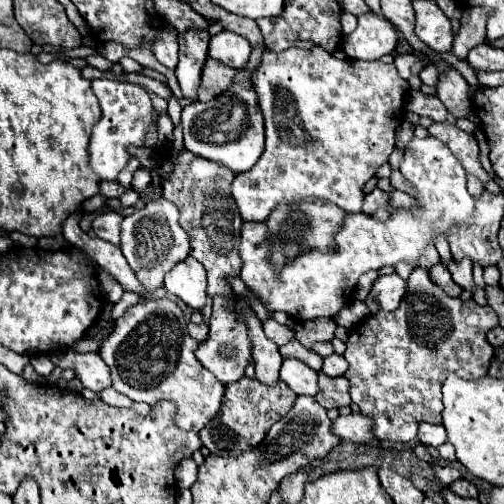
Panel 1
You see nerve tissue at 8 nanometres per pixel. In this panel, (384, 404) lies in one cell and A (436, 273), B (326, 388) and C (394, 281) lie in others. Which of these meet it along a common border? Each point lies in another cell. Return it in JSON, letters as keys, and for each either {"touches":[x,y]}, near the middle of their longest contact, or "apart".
{"A":{"touches":[440,286]},"B":{"touches":[348,388]},"C":{"touches":[398,304]}}

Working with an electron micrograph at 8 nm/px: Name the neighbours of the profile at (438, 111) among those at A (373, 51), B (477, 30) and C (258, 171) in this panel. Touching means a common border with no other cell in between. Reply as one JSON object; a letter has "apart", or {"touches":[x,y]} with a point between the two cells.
{"A":"apart","B":"apart","C":{"touches":[404,99]}}

